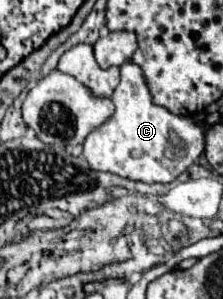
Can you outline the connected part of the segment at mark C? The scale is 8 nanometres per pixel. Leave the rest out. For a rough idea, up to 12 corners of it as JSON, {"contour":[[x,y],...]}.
{"contour":[[121,65],[113,117],[89,133],[95,171],[171,183],[203,153],[193,117],[155,105]]}

